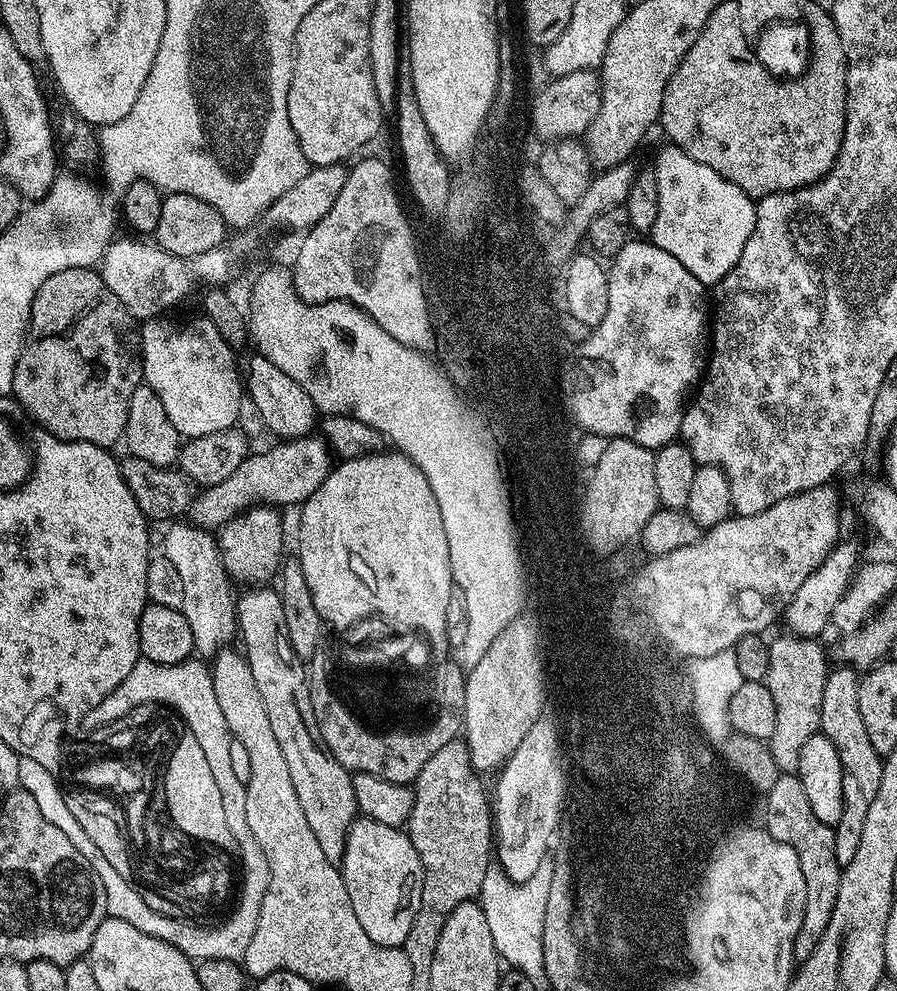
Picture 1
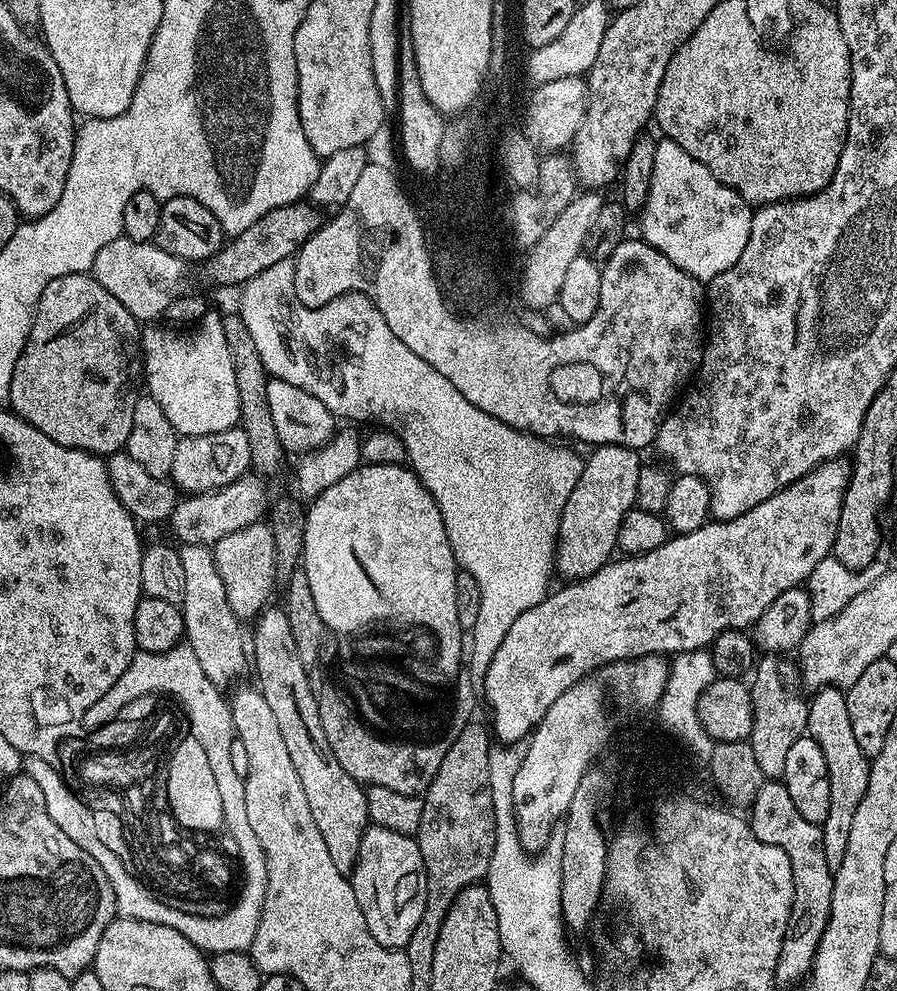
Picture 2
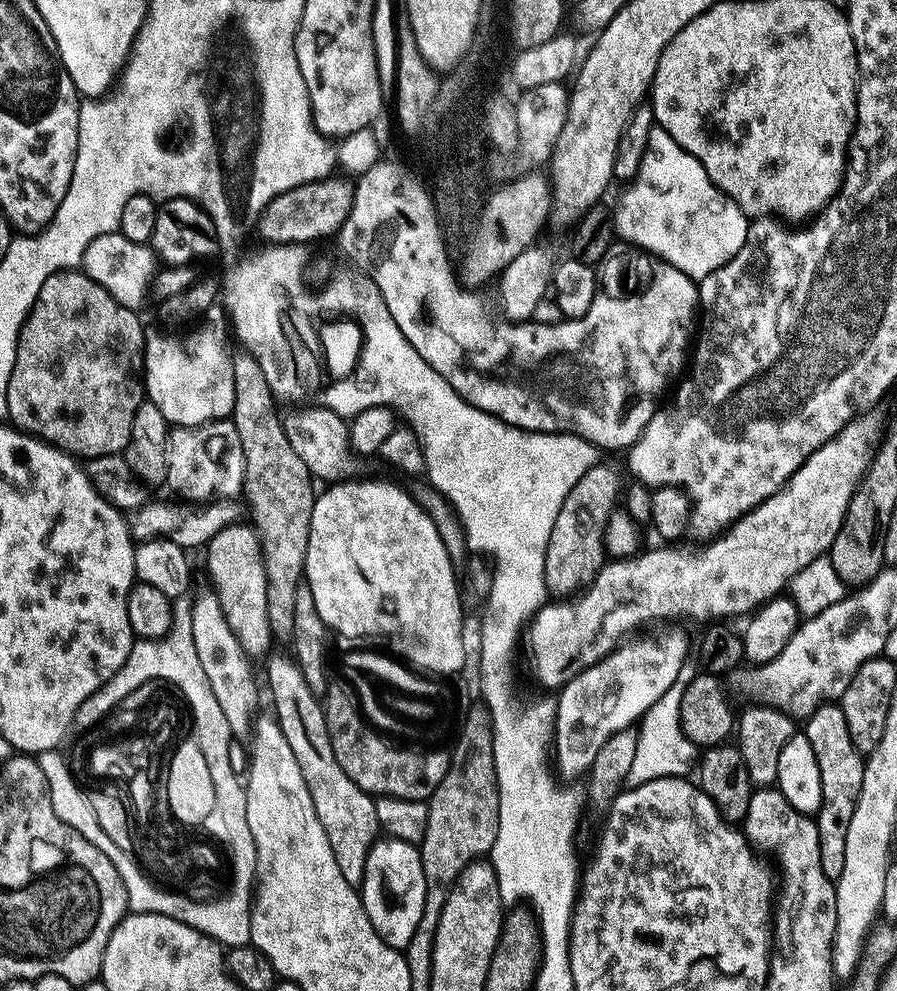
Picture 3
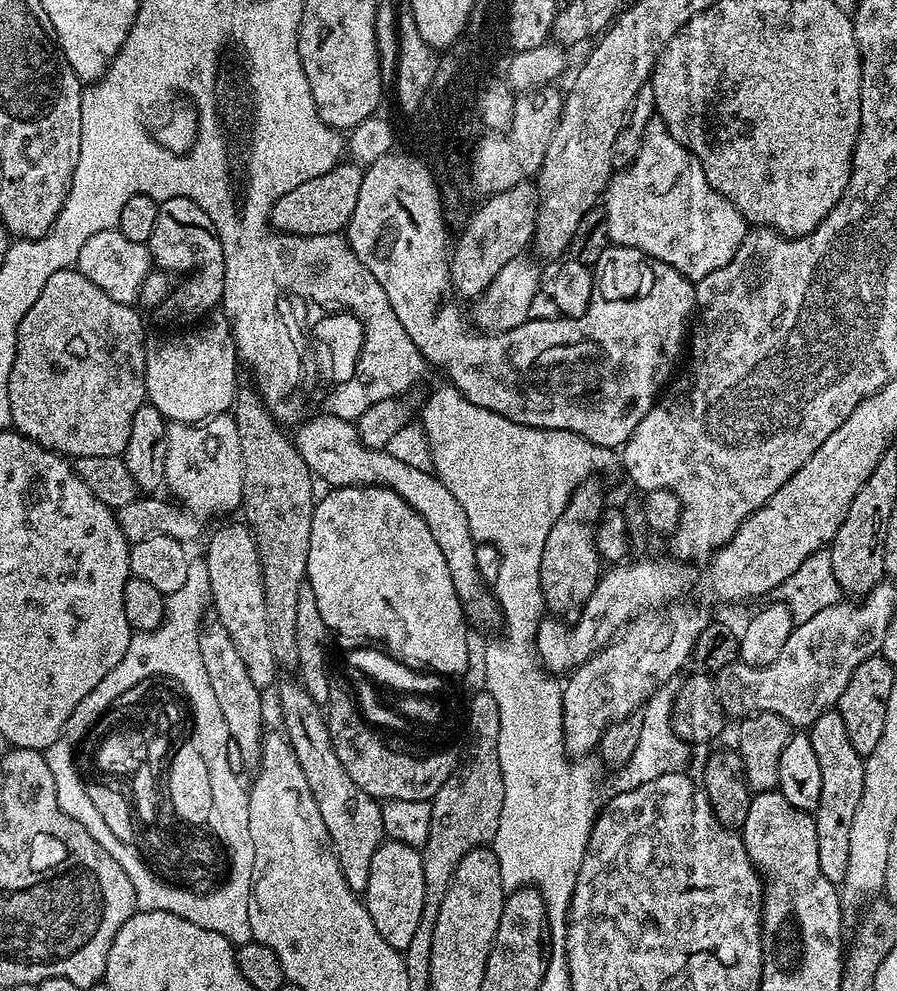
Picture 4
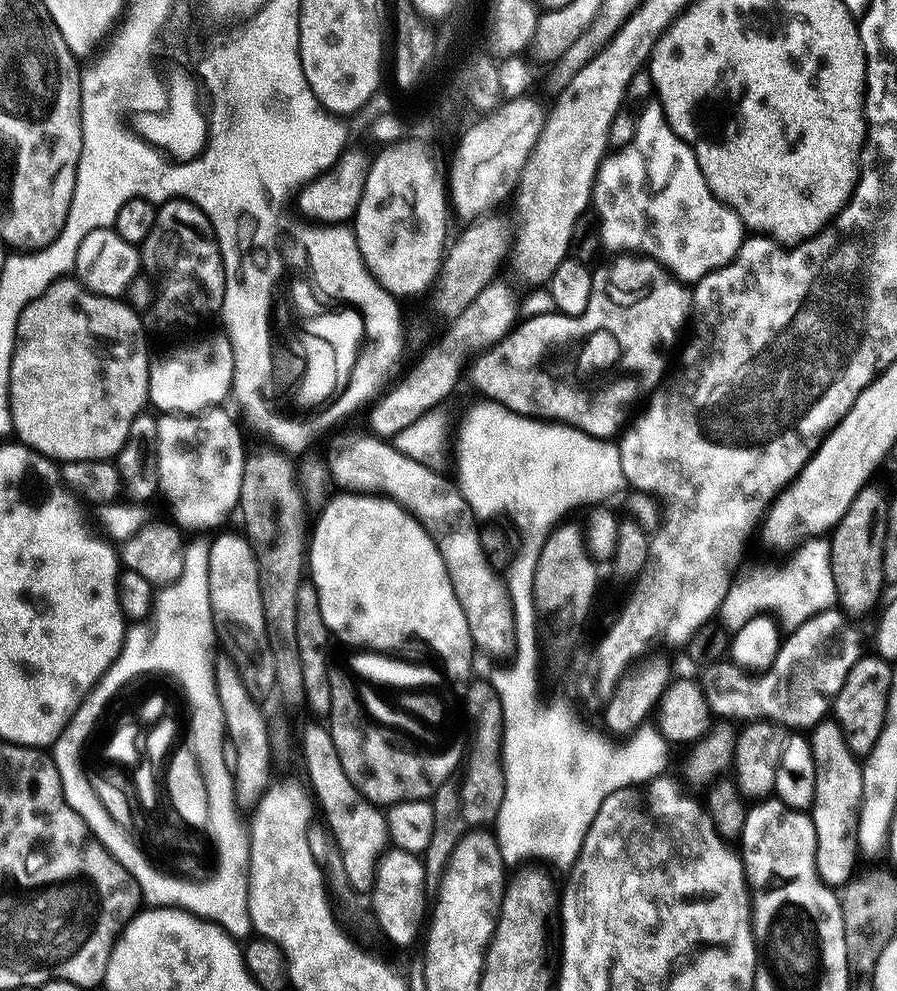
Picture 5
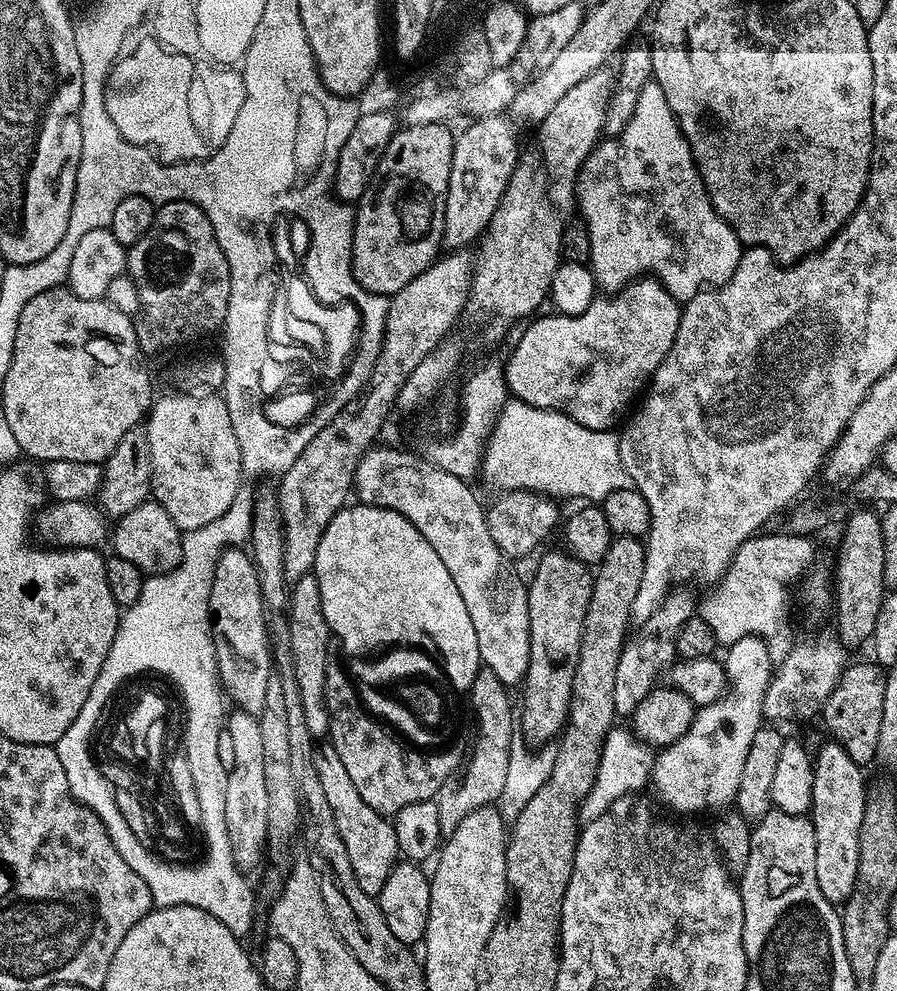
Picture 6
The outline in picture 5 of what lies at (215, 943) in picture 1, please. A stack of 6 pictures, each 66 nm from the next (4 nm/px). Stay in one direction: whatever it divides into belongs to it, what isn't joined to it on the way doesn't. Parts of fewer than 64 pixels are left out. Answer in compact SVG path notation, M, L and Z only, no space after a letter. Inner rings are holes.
M189 539L184 545L184 561L182 562L182 574L174 582L163 585L155 593L152 602L150 619L147 622L136 622L124 633L124 642L120 646L118 658L106 670L106 674L94 687L92 693L78 706L76 713L70 718L70 722L62 730L62 734L51 745L50 755L56 769L58 778L62 778L62 790L66 802L79 816L84 817L88 823L88 831L95 839L106 846L106 850L114 859L121 864L126 871L138 882L140 895L145 905L153 908L183 908L186 912L193 912L204 920L211 920L222 930L226 930L233 938L247 937L252 932L252 919L248 909L248 832L246 826L240 822L236 807L236 788L232 784L232 772L226 768L222 758L222 746L226 739L224 731L224 715L222 714L222 702L218 702L218 690L216 689L216 660L212 656L212 647L217 647L216 627L212 621L210 610L210 550L209 541ZM159 674L163 679L178 682L178 687L185 703L187 713L187 731L182 740L177 743L177 752L188 752L195 761L197 776L201 779L205 793L206 808L209 810L207 831L210 833L211 843L214 845L214 867L199 880L186 880L183 876L173 876L171 872L152 863L144 854L143 848L132 839L132 835L110 816L110 810L102 802L102 798L96 793L95 783L86 771L84 761L84 745L88 742L94 726L100 721L104 709L112 703L112 699L122 691L126 685L138 682L142 678Z

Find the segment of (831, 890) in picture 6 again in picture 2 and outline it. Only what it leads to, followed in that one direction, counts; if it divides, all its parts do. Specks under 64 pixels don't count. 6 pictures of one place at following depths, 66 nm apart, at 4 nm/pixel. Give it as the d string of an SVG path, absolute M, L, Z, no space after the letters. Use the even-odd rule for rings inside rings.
M821 687L813 696L816 697L811 697L808 705L807 735L822 746L822 754L826 754L826 770L830 774L830 814L826 814L826 822L822 826L822 850L826 854L826 862L836 869L842 866L842 858L846 858L850 828L854 826L854 812L866 794L872 766L870 757L854 738L847 695L839 687Z

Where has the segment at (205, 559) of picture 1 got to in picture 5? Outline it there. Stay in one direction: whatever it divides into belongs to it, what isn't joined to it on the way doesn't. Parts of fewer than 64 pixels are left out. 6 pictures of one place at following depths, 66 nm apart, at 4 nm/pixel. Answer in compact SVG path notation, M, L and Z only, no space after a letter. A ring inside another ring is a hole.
M220 658L216 660L216 689L218 690L218 702L222 702L222 714L224 715L224 731L226 739L234 742L235 767L232 771L232 784L236 788L237 809L255 809L255 806L264 797L264 791L270 786L268 780L272 776L272 764L274 757L269 742L268 730L269 717L264 717L264 712L259 708L257 697L245 690L236 667L231 660Z

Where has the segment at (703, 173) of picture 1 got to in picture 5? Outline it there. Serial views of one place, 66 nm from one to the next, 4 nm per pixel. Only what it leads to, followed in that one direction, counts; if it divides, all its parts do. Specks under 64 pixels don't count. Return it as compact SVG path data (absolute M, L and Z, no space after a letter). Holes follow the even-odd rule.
M659 102L645 103L636 117L632 141L625 148L609 151L600 161L591 207L600 225L600 243L607 251L609 248L612 254L639 254L656 260L681 282L698 281L726 266L746 239L744 225L706 186L692 145L678 138Z

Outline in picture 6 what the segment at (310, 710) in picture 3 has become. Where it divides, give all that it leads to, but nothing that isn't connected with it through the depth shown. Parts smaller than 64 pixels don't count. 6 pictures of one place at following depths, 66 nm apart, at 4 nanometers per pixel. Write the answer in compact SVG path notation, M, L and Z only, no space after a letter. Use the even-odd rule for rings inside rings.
M331 742L315 745L314 767L318 774L318 782L330 802L330 810L334 813L338 834L342 834L342 842L346 842L346 854L350 858L351 868L354 869L354 878L358 878L358 886L362 886L366 894L379 897L382 886L386 886L386 878L390 878L393 868L398 863L400 847L396 841L393 821L381 812L375 812L370 806L366 806L366 802L362 802L362 794L358 794L358 789L355 788L342 758L338 758L338 750L334 750Z

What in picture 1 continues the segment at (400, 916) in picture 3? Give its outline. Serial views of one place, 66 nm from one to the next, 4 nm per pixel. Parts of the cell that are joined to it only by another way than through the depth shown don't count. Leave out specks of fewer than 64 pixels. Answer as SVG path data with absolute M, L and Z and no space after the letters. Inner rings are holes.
M358 818L350 826L346 850L338 867L346 882L346 894L350 894L350 906L354 906L362 930L366 930L378 946L403 946L422 902L424 881L418 850L414 850L414 842L410 842L407 831Z

